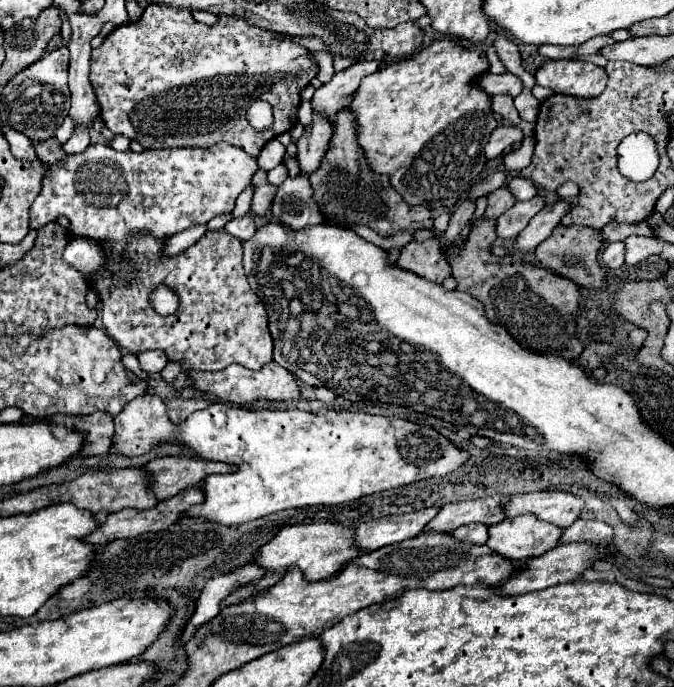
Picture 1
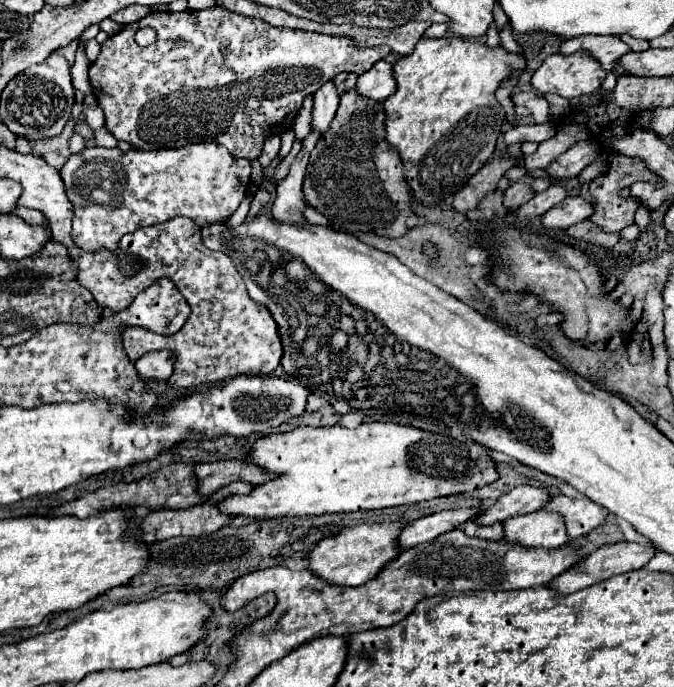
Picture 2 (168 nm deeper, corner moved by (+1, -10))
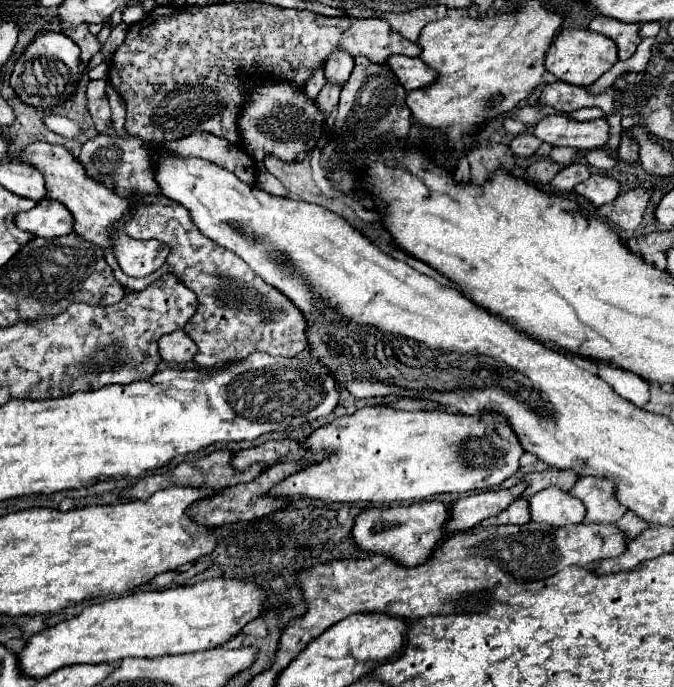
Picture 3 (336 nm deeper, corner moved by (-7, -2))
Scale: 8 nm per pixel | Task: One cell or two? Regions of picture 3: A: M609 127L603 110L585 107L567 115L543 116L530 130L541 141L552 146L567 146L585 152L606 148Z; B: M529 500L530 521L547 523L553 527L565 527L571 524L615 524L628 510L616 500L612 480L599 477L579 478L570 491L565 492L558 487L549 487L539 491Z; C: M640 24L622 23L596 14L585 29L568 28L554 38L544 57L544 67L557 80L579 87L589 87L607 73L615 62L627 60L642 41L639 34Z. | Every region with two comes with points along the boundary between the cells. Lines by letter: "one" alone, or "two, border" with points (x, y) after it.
A: two, border (566, 115), (581, 121), (603, 118)
B: two, border (567, 494), (575, 496), (584, 506), (585, 514), (582, 521)
C: two, border (588, 28), (608, 36), (615, 43), (618, 58)

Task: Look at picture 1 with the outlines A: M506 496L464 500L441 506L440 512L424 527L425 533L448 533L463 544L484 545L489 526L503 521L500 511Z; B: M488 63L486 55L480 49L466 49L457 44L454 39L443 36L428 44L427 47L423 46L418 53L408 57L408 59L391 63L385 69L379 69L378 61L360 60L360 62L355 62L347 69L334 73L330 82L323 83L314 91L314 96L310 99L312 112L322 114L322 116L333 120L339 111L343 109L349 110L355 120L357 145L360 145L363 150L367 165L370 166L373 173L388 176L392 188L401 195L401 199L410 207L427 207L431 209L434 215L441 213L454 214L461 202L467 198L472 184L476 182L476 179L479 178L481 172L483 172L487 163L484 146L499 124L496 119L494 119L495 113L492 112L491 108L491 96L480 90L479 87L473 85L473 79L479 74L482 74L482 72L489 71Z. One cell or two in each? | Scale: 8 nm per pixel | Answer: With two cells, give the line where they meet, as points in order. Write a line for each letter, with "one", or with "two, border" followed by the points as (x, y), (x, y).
A: two, border (488, 526), (483, 523), (471, 522), (461, 524), (448, 533)
B: two, border (379, 69), (368, 74), (361, 81), (344, 104), (344, 108)

